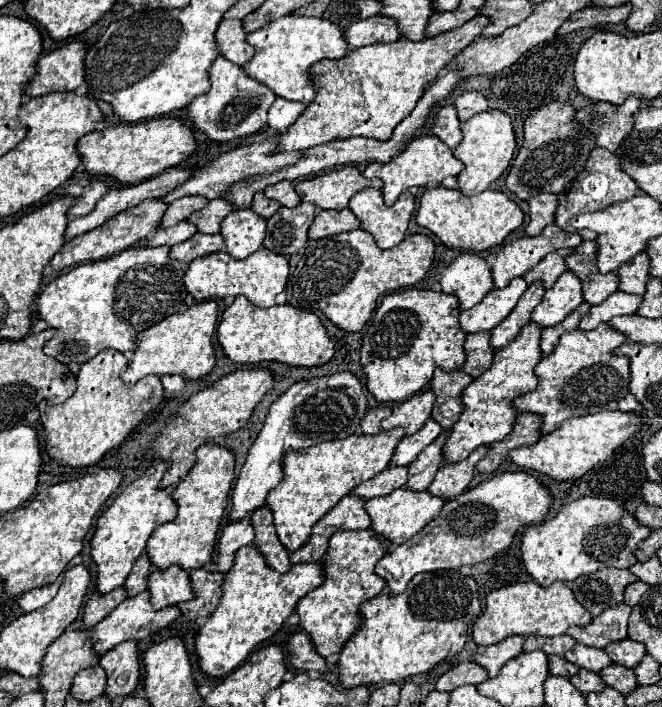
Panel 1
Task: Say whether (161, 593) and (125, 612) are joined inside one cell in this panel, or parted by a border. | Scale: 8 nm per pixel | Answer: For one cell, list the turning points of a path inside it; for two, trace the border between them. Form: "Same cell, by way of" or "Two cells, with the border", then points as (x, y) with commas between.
Two cells, with the border (147, 590), (151, 595), (152, 605), (155, 608), (163, 609), (164, 607), (169, 607), (170, 605), (178, 604)

